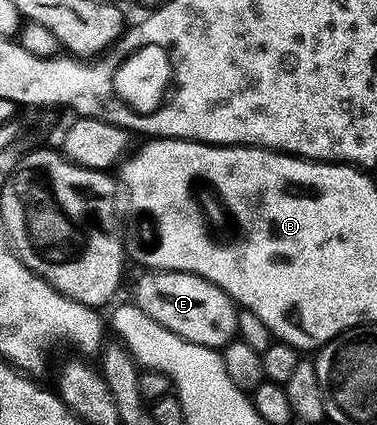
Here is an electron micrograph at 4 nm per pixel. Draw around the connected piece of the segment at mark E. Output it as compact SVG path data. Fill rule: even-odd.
M146 271L145 276L137 280L137 289L132 299L139 310L147 314L147 318L155 318L159 326L171 330L179 338L183 338L194 346L224 350L238 339L237 317L239 308L231 297L219 286L207 282L190 272L154 272Z

